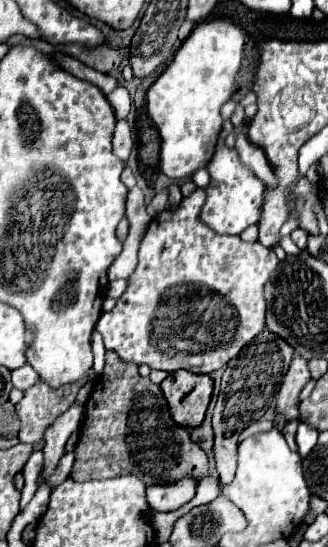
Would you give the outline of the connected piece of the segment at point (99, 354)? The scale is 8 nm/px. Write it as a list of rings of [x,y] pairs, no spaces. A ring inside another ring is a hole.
[[[96,330],[92,332],[92,352],[94,352],[94,370],[96,370],[96,374],[102,374],[106,348],[104,348],[104,344],[102,344],[102,336],[100,336]]]

